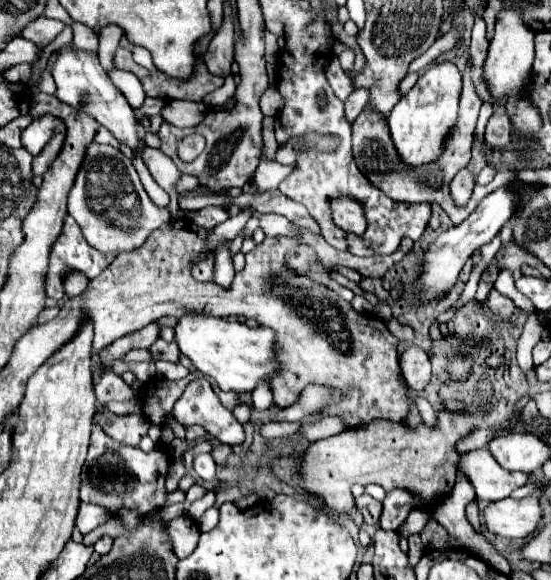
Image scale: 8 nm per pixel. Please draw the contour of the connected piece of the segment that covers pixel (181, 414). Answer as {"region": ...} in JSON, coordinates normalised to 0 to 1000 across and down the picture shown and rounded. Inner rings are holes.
{"region":[[[374,653],[348,657],[319,691],[312,716],[334,736],[363,733],[403,764],[428,767],[443,760],[443,740],[410,705]]]}

